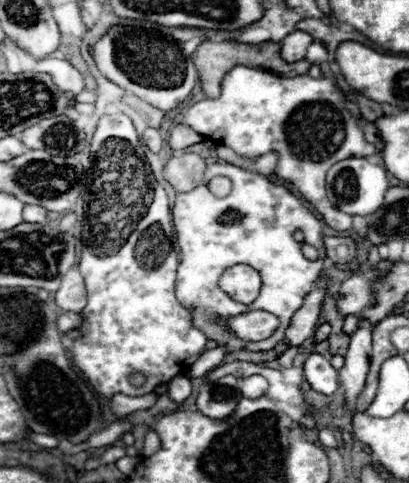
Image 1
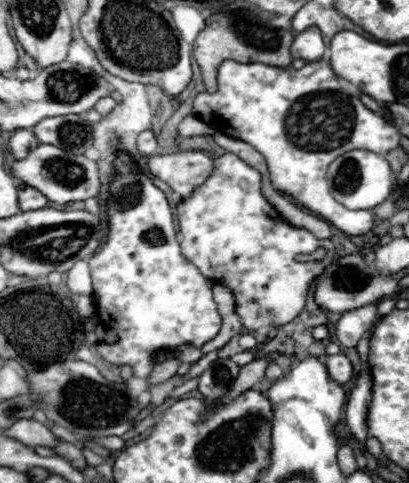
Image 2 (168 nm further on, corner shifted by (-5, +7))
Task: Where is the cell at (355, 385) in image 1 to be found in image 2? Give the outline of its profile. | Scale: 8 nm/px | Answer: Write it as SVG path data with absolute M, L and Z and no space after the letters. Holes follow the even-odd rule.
M361 370L355 390L351 390L349 400L347 400L347 426L353 434L353 438L357 442L365 442L367 440L367 410L371 404L371 376Z

